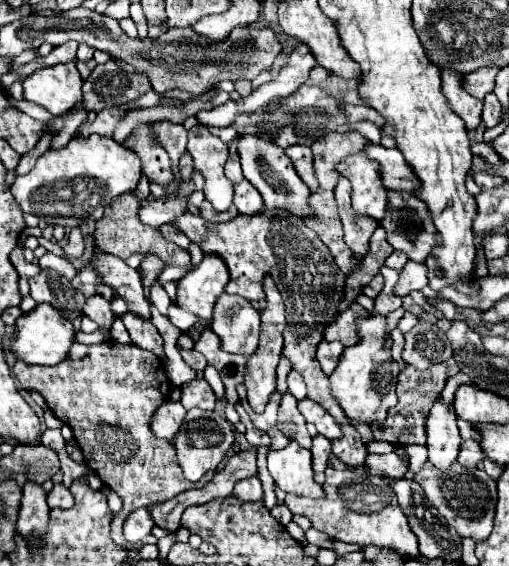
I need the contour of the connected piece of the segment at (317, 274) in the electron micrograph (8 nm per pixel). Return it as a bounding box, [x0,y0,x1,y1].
[173,209,367,467]

